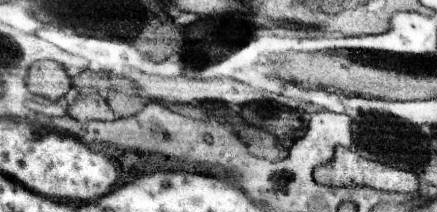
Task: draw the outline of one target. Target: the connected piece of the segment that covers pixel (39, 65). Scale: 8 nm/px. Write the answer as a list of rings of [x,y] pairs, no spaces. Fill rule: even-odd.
[[[44,60],[32,64],[32,68],[28,70],[26,86],[32,94],[44,96],[48,100],[60,100],[70,90],[72,84],[70,84],[70,76],[60,64]]]

